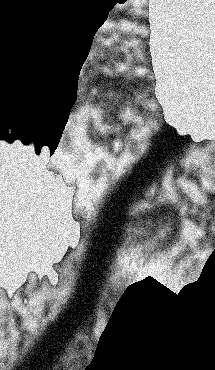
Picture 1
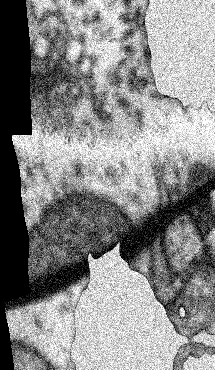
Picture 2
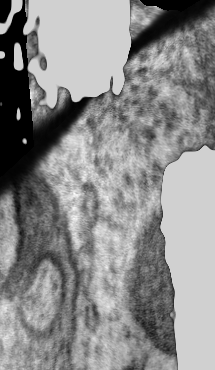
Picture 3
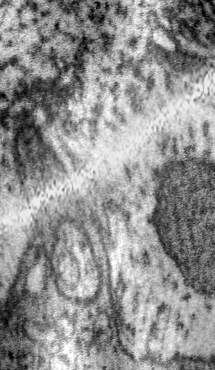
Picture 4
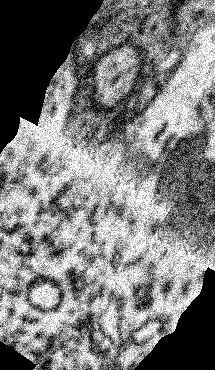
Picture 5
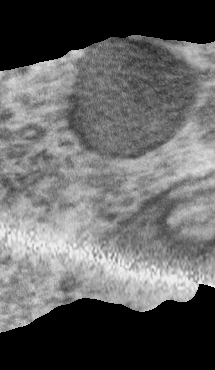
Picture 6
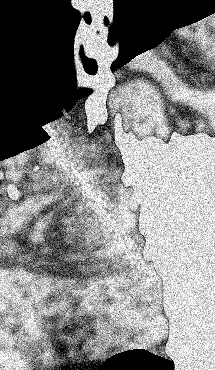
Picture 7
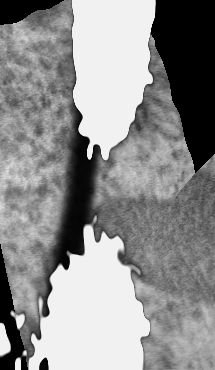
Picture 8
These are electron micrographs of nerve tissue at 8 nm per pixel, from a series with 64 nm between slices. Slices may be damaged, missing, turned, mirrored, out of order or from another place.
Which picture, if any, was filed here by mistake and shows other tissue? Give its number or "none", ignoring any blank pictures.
7

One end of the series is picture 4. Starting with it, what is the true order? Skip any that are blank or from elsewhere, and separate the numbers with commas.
4, 1, 3, 2, 8, 6, 5

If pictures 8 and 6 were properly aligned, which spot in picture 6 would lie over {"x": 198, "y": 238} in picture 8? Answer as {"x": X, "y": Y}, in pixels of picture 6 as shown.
{"x": 134, "y": 72}

